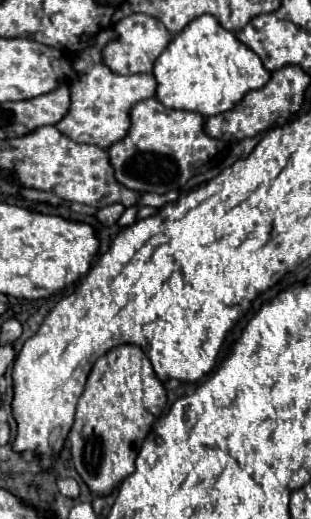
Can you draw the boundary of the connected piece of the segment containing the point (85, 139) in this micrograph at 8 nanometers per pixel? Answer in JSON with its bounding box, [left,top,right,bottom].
[56,27,154,149]

